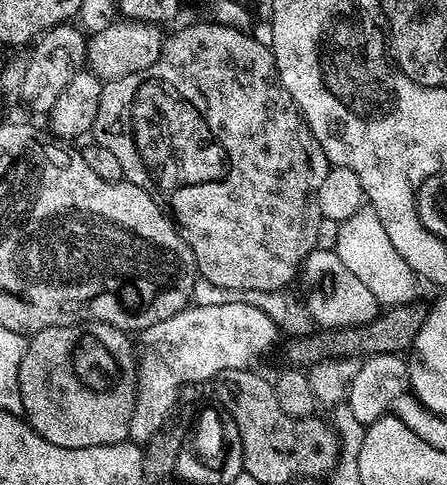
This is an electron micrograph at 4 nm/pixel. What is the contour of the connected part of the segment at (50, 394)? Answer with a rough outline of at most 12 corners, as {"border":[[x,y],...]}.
{"border":[[48,327],[19,365],[24,418],[63,449],[129,439],[135,351]]}

